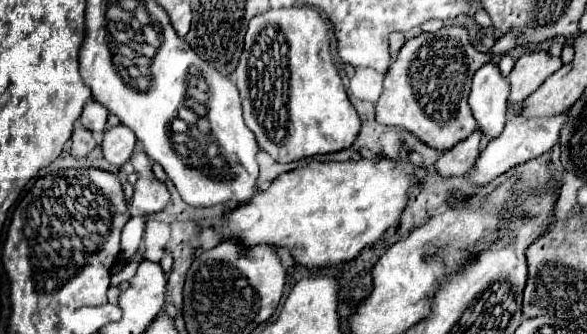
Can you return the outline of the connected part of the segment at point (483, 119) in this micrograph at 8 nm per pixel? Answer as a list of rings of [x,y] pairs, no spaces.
[[[484,63],[476,71],[468,103],[472,107],[476,125],[486,135],[486,139],[498,137],[506,125],[508,93],[510,85],[506,77],[500,73],[498,65]]]

